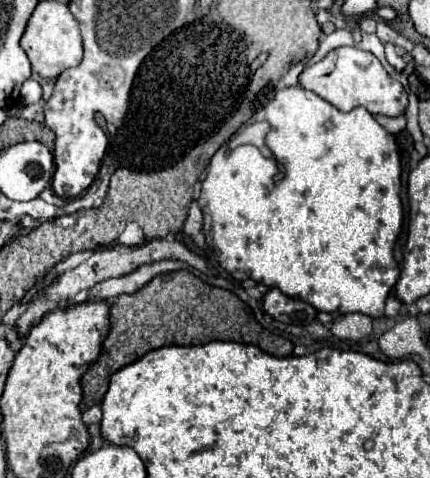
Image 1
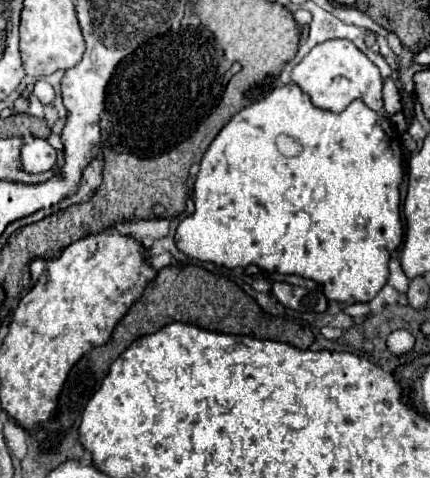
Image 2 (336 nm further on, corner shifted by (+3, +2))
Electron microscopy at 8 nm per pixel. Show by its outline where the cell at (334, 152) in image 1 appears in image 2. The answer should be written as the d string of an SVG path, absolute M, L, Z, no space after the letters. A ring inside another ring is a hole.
M295 83L274 88L260 102L254 102L250 106L246 106L242 112L238 112L222 130L220 134L214 138L214 142L208 146L206 154L202 156L200 162L200 172L196 176L196 184L194 184L194 204L196 204L196 212L192 216L186 216L178 230L176 230L176 246L190 258L196 260L206 260L206 262L214 262L226 268L236 268L236 266L248 266L248 264L256 264L262 270L278 270L280 274L298 274L304 276L308 280L314 280L320 290L324 292L324 296L328 300L334 302L372 302L372 298L382 290L382 286L386 284L389 277L388 263L390 253L394 252L404 237L404 225L401 220L400 206L400 182L402 182L402 154L400 154L400 140L396 130L392 128L392 124L388 122L386 116L370 110L362 100L354 100L346 110L342 112L330 112L324 108L318 108L312 104L310 96L306 92L300 90L300 86ZM278 134L286 134L296 138L302 144L302 152L294 158L286 158L278 152L278 148L274 146L274 140Z

